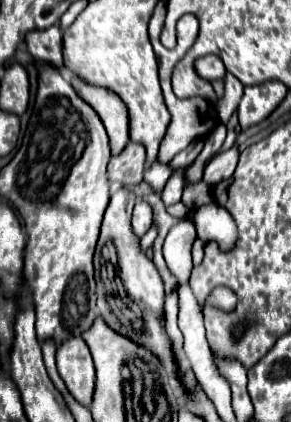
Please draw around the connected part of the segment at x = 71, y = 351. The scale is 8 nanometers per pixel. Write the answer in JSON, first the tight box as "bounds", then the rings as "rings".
{"bounds":[56,337,96,405],"rings":[[[72,337],[58,345],[56,351],[58,373],[64,379],[68,391],[80,405],[90,405],[94,397],[96,371],[90,357],[90,349],[82,337]]]}

